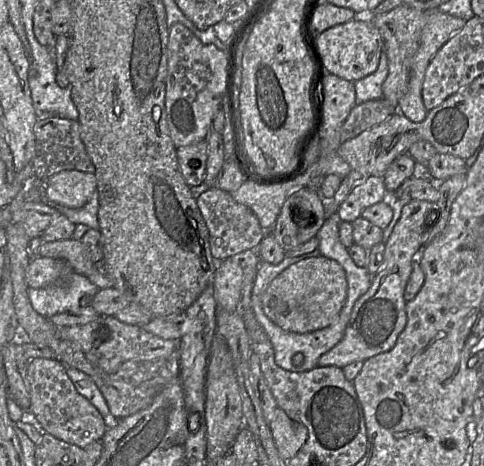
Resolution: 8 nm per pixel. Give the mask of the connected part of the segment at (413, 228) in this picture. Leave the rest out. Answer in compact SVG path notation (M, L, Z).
M412 200L403 206L401 216L385 243L384 265L372 276L369 290L355 303L342 340L324 353L318 367L337 366L343 369L350 363L367 359L392 349L407 323L405 288L412 267L423 249L421 236L425 232L425 216L435 210L436 203Z

